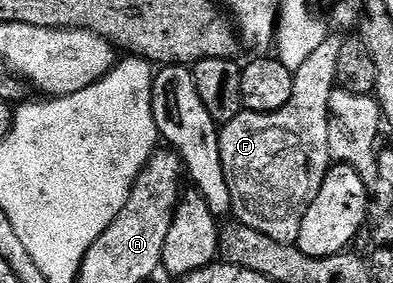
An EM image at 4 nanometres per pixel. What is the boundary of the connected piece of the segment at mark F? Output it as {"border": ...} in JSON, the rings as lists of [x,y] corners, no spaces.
{"border":[[[328,40],[321,44],[319,48],[307,60],[305,64],[301,64],[301,68],[293,71],[291,80],[291,94],[287,98],[287,103],[279,110],[275,110],[271,114],[253,114],[250,112],[240,112],[233,120],[229,120],[219,131],[219,152],[221,154],[221,164],[225,174],[225,184],[229,186],[229,196],[231,197],[231,214],[234,221],[240,222],[242,226],[253,228],[257,232],[261,232],[265,236],[269,236],[269,240],[277,240],[278,242],[286,242],[295,244],[299,241],[299,229],[301,228],[301,220],[303,213],[307,210],[311,199],[315,197],[315,191],[319,189],[319,185],[325,180],[327,171],[332,165],[333,159],[329,152],[329,136],[325,129],[325,111],[327,109],[327,95],[329,93],[329,76],[335,73],[335,56],[336,43]]]}

